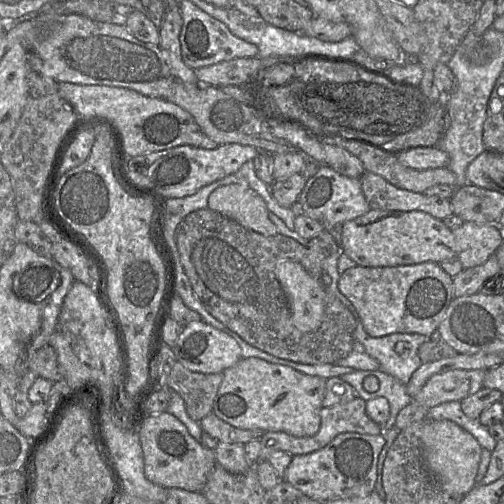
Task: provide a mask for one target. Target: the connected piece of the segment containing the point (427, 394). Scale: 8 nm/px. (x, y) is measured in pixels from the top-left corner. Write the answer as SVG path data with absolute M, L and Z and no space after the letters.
M449 370L433 375L412 398L427 409L439 404L461 401L483 387L487 370Z

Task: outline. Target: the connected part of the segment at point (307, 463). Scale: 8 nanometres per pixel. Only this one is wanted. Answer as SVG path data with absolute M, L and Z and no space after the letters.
M339 434L320 450L292 456L281 481L288 482L307 497L321 502L366 496L375 491L378 458L385 444L386 439L382 434Z

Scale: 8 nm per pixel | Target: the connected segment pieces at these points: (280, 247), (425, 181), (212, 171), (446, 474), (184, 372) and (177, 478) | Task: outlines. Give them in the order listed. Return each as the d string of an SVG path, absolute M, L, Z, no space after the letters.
M204 208L191 212L179 223L176 246L183 269L201 304L246 343L275 357L305 365L338 365L351 353L356 321L329 287L324 287L325 313L320 326L312 332L301 332L293 324L286 294L275 275L279 261L292 260L320 281L324 260L338 251L328 230L302 245L279 233L264 236Z
M335 138L329 143L348 151L361 161L366 172L383 177L397 188L424 193L428 188L440 184L456 187L456 176L447 167L416 170L402 165L395 153L380 147L342 138Z
M236 143L218 145L215 149L181 145L135 157L124 153L121 163L133 182L171 199L193 195L202 187L236 173L244 163L253 161L258 153L259 150L253 146Z
M426 420L422 446L425 467L445 492L465 496L476 486L483 448L465 429L450 420Z
M175 361L168 380L167 387L181 396L189 417L200 421L213 413L213 404L223 373L203 374L193 372Z
M168 412L147 415L139 430L144 459L144 474L152 483L165 488L202 492L208 476L217 464L214 450L203 447L186 426Z

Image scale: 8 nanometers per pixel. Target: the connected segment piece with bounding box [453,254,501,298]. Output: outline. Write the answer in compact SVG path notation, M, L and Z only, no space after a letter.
M495 254L480 266L463 269L453 278L454 297L471 296L478 293L484 284L498 274L500 270Z

